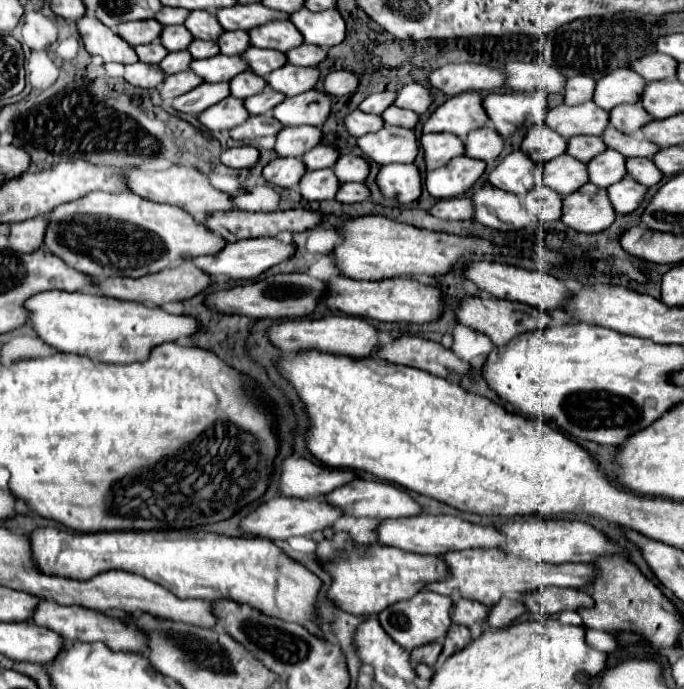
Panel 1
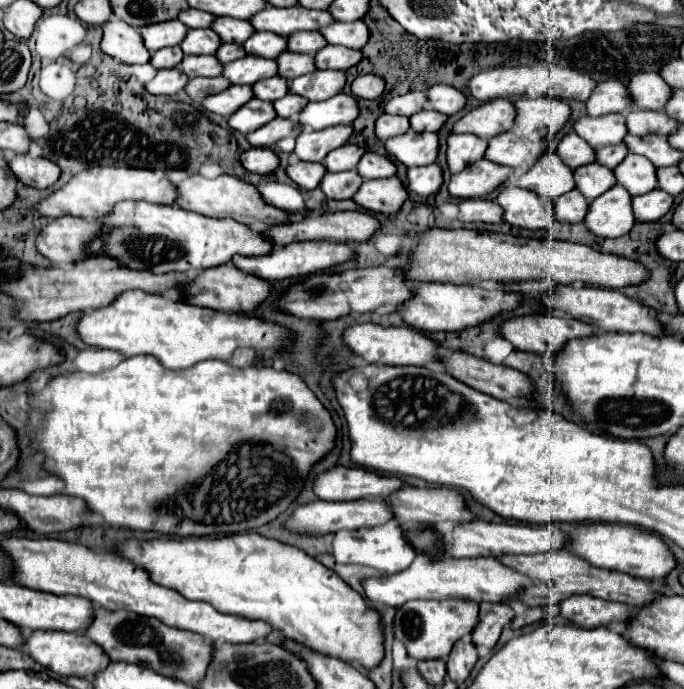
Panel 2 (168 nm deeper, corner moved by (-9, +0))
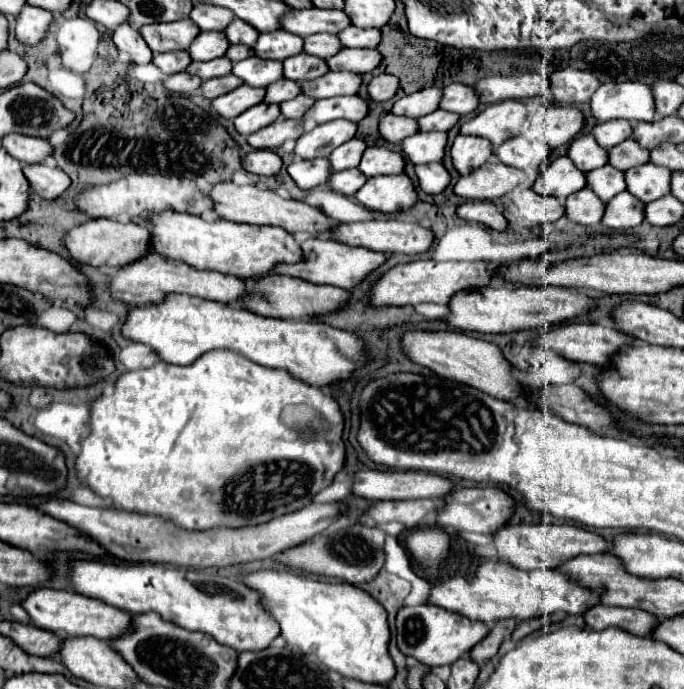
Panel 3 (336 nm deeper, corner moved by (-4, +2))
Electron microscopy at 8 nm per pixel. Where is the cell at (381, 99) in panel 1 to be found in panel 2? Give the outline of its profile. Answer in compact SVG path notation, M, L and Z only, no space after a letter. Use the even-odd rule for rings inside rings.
M408 92L404 96L396 96L386 102L386 112L388 114L400 114L400 116L412 116L420 110L426 108L426 92Z

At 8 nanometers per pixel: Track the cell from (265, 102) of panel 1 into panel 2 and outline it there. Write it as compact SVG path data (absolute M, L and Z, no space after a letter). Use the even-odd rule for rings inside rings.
M288 92L284 98L280 98L280 100L276 100L276 102L274 102L274 108L276 108L278 116L282 116L282 118L292 118L294 114L302 112L306 104L308 104L308 100L306 100L306 98L298 96L298 94Z

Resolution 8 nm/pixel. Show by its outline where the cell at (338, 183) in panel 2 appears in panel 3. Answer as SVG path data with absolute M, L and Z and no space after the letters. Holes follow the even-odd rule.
M349 168L343 172L331 172L327 184L331 190L335 190L339 194L353 196L365 182L367 182L367 178L361 174L359 168Z

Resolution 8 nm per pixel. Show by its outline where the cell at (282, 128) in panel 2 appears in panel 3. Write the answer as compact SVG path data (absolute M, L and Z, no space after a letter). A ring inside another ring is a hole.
M277 118L273 124L253 132L247 142L253 148L259 150L275 150L279 148L287 138L297 140L303 134L303 122L301 120L287 120L287 118Z

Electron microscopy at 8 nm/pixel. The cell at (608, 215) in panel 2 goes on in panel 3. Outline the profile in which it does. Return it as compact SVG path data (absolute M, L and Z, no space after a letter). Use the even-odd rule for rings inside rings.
M621 192L613 196L605 204L605 214L601 218L601 224L609 230L629 230L643 222L643 204L635 200L631 194Z

